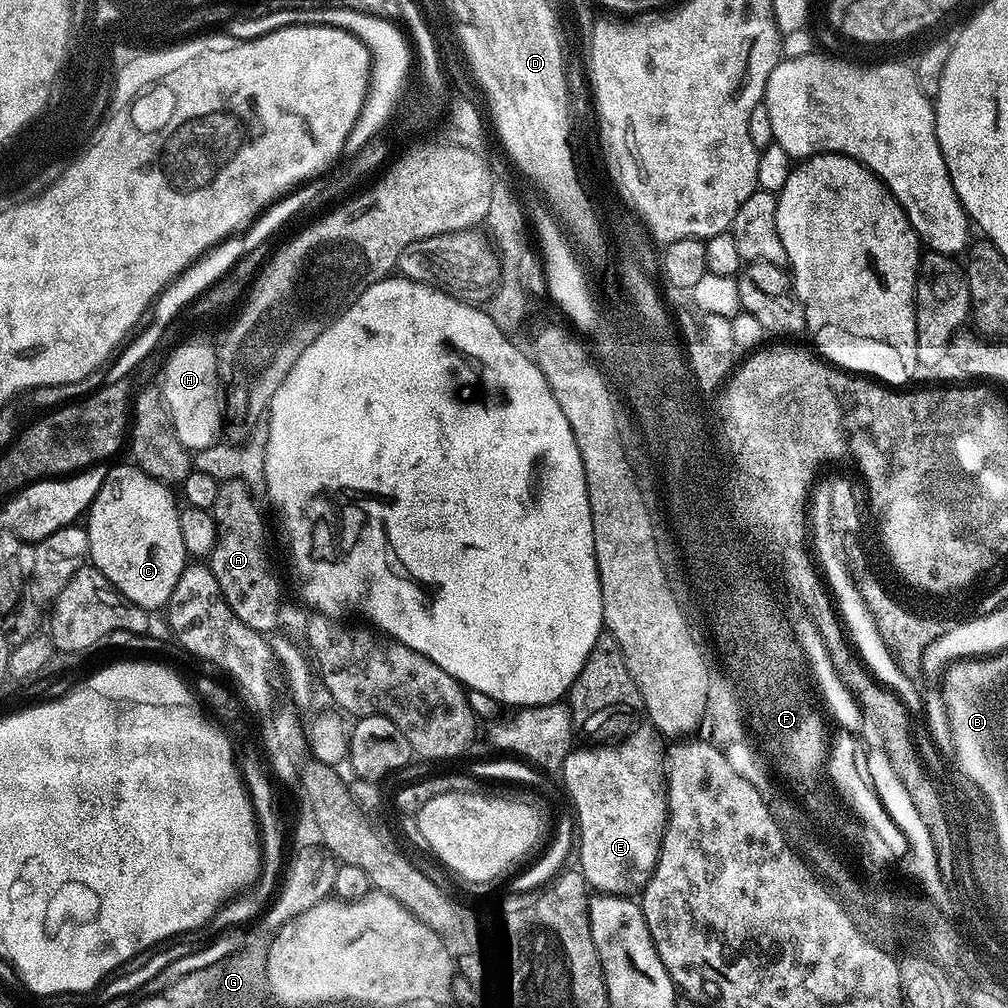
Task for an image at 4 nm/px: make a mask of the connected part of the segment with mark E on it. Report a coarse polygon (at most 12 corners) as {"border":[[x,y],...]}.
{"border":[[633,727],[562,769],[578,870],[647,887],[668,824],[666,744]]}

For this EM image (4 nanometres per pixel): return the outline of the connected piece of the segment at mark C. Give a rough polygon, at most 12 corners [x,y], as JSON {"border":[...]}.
{"border":[[113,463],[86,511],[87,559],[163,609],[186,553],[167,483]]}

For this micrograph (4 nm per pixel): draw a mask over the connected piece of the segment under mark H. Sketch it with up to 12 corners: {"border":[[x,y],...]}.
{"border":[[211,346],[169,354],[162,387],[178,441],[221,439],[224,404]]}

